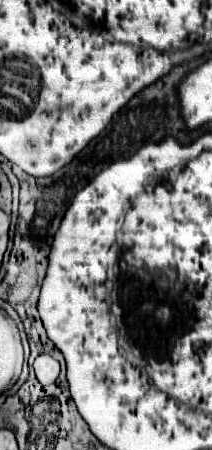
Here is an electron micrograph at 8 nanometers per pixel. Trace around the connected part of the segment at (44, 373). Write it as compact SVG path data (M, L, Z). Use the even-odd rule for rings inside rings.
M40 354L36 360L34 360L34 372L36 372L36 378L42 386L48 386L52 382L56 382L58 374L60 374L60 364L58 360L54 360L52 356L48 354Z

